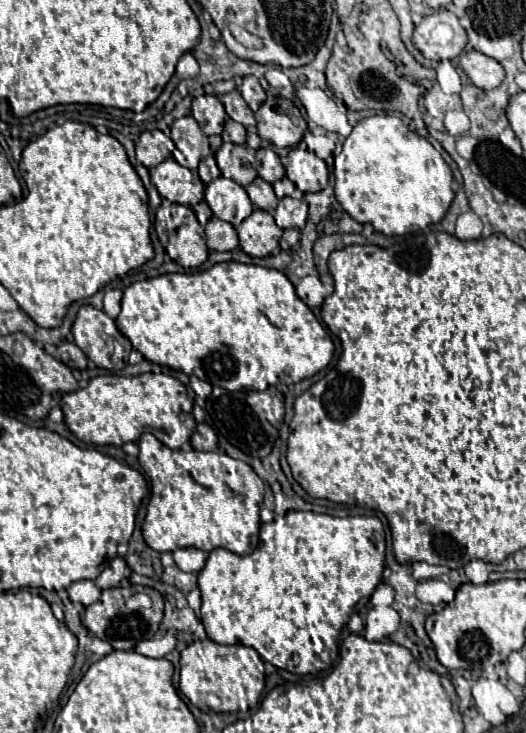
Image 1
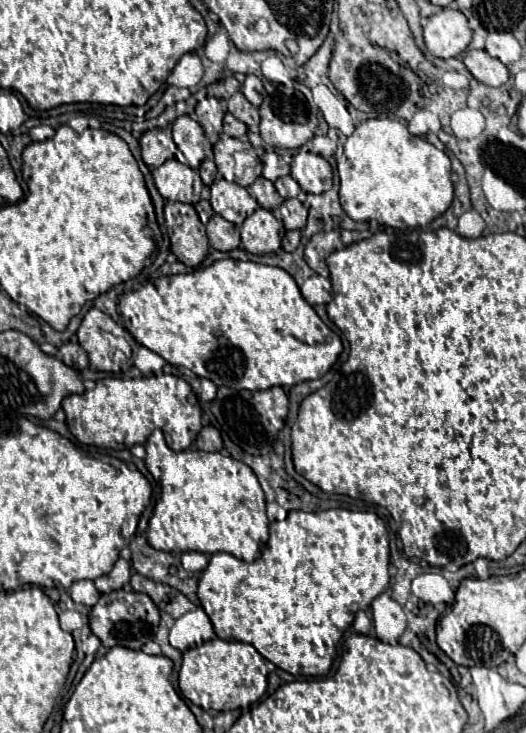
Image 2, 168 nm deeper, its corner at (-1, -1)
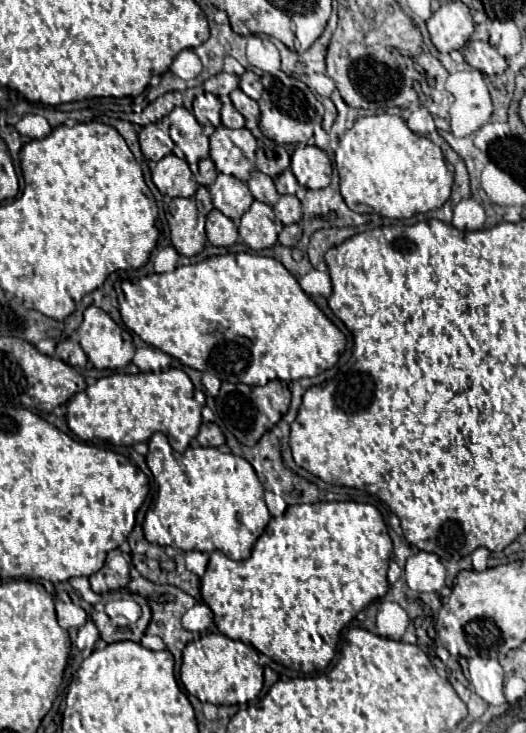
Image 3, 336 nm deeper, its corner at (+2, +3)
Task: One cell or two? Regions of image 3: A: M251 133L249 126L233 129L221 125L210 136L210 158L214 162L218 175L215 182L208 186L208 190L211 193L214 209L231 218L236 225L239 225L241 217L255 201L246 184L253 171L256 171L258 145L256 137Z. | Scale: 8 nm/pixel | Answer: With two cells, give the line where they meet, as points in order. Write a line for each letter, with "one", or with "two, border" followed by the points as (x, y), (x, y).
A: two, border (218, 173), (234, 175), (246, 182)

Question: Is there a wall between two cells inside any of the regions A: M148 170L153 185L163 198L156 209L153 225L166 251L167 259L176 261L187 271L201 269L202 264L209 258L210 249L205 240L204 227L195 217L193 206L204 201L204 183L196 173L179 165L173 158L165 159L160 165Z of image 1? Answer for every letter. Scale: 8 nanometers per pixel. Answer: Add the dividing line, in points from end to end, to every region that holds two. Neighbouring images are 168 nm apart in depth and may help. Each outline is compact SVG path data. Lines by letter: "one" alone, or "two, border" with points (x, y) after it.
A: two, border (163, 199), (189, 205), (192, 208)

